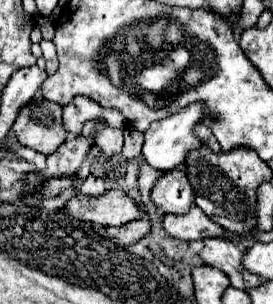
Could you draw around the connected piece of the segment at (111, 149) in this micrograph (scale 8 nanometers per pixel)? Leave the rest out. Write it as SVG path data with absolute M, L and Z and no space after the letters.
M105 126L105 128L97 134L95 144L101 148L101 152L103 152L105 156L113 156L113 154L121 152L121 148L123 148L123 132L117 130L117 128Z

